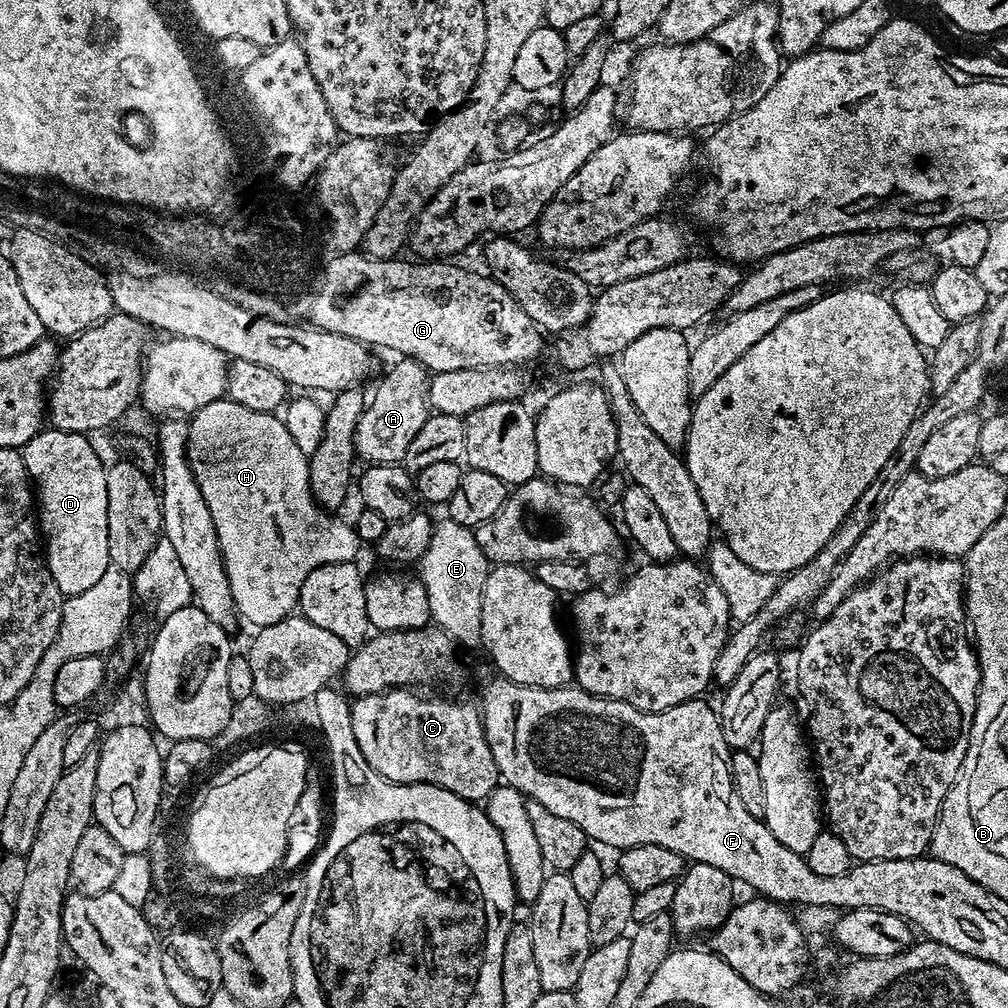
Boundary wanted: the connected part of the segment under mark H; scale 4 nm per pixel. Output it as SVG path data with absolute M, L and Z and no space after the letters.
M227 398L210 402L191 417L188 460L202 490L202 498L206 498L206 506L210 506L210 518L214 518L214 530L224 555L224 569L237 613L256 624L257 629L284 620L297 611L302 582L306 582L315 568L323 564L347 564L357 559L356 551L362 544L353 525L348 520L335 520L331 511L316 503L308 477L309 457L298 450L279 415L246 410L246 406Z

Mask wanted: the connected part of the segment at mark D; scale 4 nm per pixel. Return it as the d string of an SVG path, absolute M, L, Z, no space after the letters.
M54 427L42 430L34 438L30 438L30 442L25 444L22 449L24 457L24 465L28 471L29 477L34 485L34 496L38 501L38 527L42 533L42 547L46 553L48 561L48 569L52 575L52 580L58 582L58 590L65 598L74 594L82 594L82 590L94 586L94 582L98 582L98 578L102 578L102 574L106 574L109 568L108 562L108 531L106 530L106 464L100 461L100 456L96 453L96 448L91 444L89 437L82 432L63 432Z

